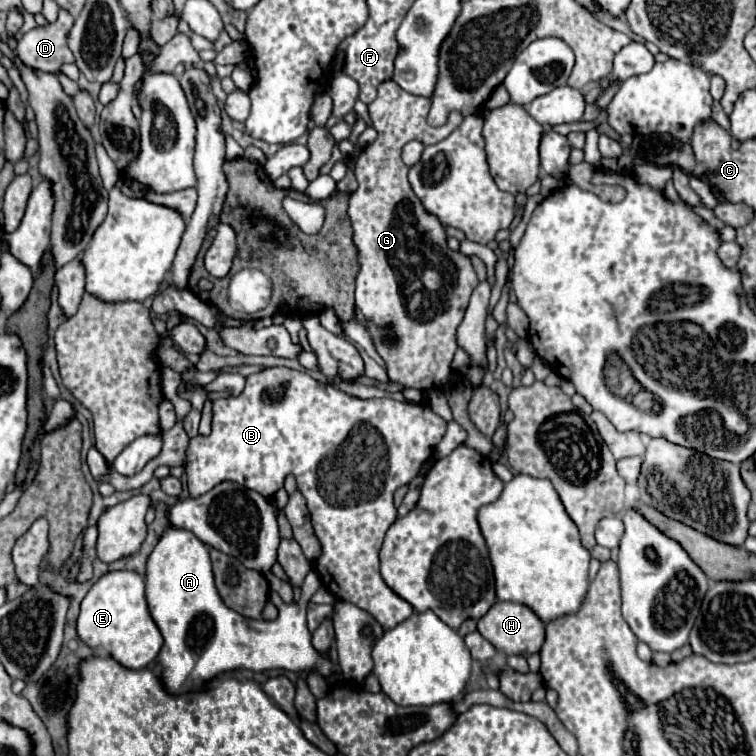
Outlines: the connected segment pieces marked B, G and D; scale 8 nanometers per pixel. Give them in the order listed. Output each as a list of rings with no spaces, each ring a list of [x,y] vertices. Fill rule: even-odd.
[[[271,367],[259,374],[251,374],[241,396],[213,402],[211,434],[191,438],[187,446],[187,490],[191,498],[197,498],[209,492],[213,486],[231,480],[271,500],[275,492],[283,488],[287,474],[293,474],[299,484],[299,492],[307,500],[313,530],[321,542],[321,554],[315,560],[315,570],[319,572],[323,586],[339,600],[351,602],[369,612],[385,630],[389,630],[415,614],[413,606],[397,596],[385,584],[379,572],[379,552],[383,538],[389,526],[397,520],[393,492],[417,476],[419,466],[433,456],[435,446],[445,436],[445,428],[447,422],[427,404],[395,402],[389,398],[361,400],[337,390],[331,384],[313,380],[307,372]],[[281,382],[289,384],[283,400],[265,402],[263,390],[277,394]]]
[[[393,80],[389,82],[383,82],[379,86],[379,94],[377,98],[369,104],[369,114],[371,114],[371,120],[373,120],[373,128],[377,130],[377,140],[369,146],[365,146],[357,158],[357,168],[355,168],[355,176],[357,176],[357,182],[359,182],[359,188],[351,194],[349,198],[349,220],[351,220],[351,226],[353,226],[353,242],[359,250],[357,258],[359,258],[359,272],[357,272],[357,278],[355,278],[355,308],[357,312],[363,316],[365,320],[365,326],[367,326],[367,332],[375,344],[375,350],[377,354],[385,360],[385,370],[387,370],[387,376],[389,376],[389,382],[393,384],[401,384],[403,388],[415,388],[415,390],[421,390],[421,392],[427,392],[427,390],[443,390],[449,380],[453,380],[453,368],[451,368],[451,362],[453,362],[453,356],[455,356],[455,350],[459,348],[457,346],[457,326],[463,322],[463,316],[465,316],[465,310],[467,310],[467,304],[469,304],[469,296],[473,292],[473,288],[479,284],[475,272],[473,272],[473,266],[469,262],[469,258],[465,254],[461,254],[459,250],[451,250],[447,246],[447,234],[445,234],[445,228],[441,224],[441,220],[437,216],[433,216],[431,212],[427,212],[421,204],[421,200],[415,196],[415,192],[411,190],[411,184],[407,180],[407,174],[409,174],[409,168],[403,164],[401,160],[401,148],[411,142],[411,140],[418,140],[425,146],[433,145],[441,140],[445,139],[453,130],[458,128],[462,121],[463,116],[457,112],[452,111],[446,124],[439,128],[433,128],[429,126],[425,120],[427,120],[427,112],[429,112],[429,106],[431,106],[431,100],[429,98],[421,98],[421,96],[413,96],[405,90],[401,90]]]
[[[59,12],[55,24],[37,26],[23,34],[17,44],[17,56],[35,70],[59,72],[65,62],[73,62],[73,52],[67,46],[67,32],[71,26],[73,16]]]

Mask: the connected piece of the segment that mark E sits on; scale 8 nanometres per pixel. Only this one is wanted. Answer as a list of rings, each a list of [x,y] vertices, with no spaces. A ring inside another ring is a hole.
[[[129,570],[107,572],[101,576],[81,602],[77,634],[91,648],[105,646],[105,652],[125,668],[139,670],[153,662],[163,646],[163,636],[149,614],[143,576]]]

